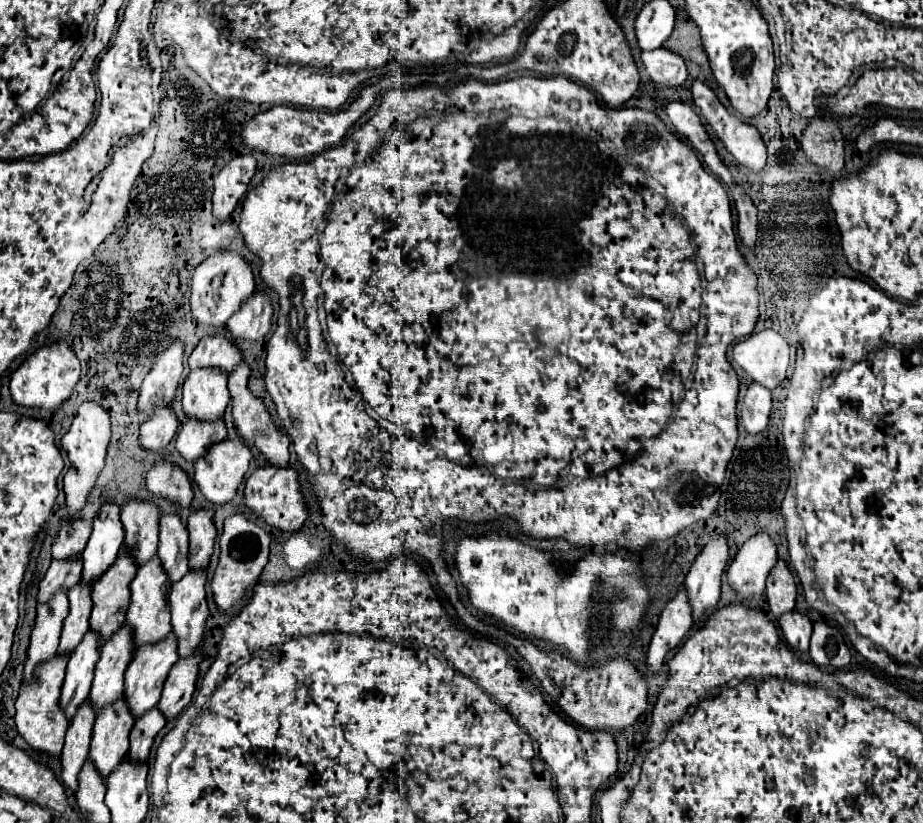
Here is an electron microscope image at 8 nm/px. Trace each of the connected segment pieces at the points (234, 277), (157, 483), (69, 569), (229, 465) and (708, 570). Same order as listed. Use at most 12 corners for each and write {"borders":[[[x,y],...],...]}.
{"borders":[[[236,251],[206,257],[192,277],[192,313],[222,329],[254,293]],[[168,459],[146,475],[154,497],[182,507],[192,501],[188,473]],[[82,557],[52,559],[40,581],[38,601],[46,603],[60,587],[82,577]],[[242,439],[210,445],[194,481],[208,501],[228,503],[248,471]],[[726,535],[708,541],[684,585],[696,621],[718,605]]]}

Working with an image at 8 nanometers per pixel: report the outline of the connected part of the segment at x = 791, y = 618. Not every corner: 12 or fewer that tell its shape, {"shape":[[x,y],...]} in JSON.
{"shape":[[794,609],[780,617],[782,635],[794,651],[806,653],[812,621]]}

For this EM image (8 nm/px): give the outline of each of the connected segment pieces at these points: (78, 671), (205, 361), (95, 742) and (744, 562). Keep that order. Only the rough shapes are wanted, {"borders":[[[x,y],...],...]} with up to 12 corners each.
{"borders":[[[88,629],[66,667],[60,705],[68,719],[90,693],[100,637]],[[228,335],[204,337],[188,357],[190,369],[234,371],[242,351]],[[122,697],[96,713],[90,759],[108,777],[128,753]],[[756,533],[726,571],[730,587],[762,595],[776,543]]]}

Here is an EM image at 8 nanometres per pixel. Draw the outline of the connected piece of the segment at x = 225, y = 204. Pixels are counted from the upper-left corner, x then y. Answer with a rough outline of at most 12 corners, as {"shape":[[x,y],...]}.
{"shape":[[236,155],[214,177],[214,215],[226,221],[248,191],[254,155]]}

